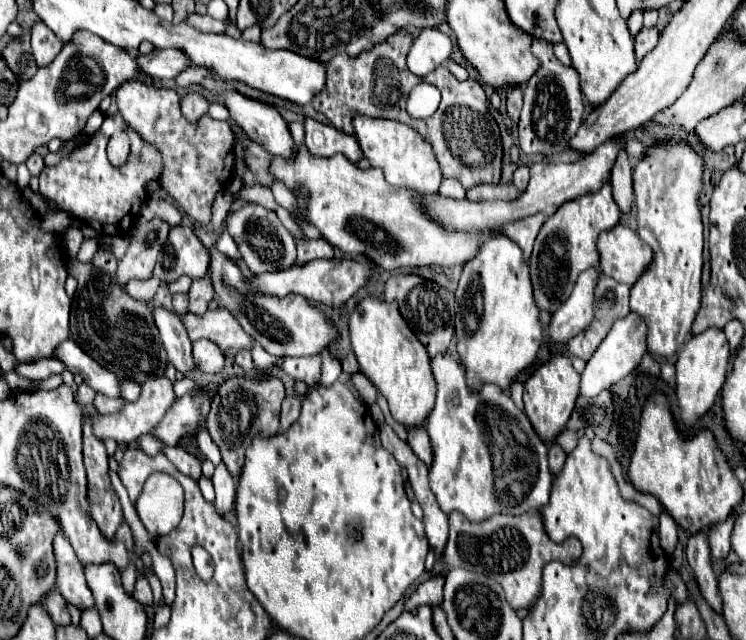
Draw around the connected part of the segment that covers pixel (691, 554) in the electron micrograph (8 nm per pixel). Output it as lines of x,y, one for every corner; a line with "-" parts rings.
706,532
690,536
688,546
686,546
686,558
688,558
688,564
692,568
694,578
698,580
702,596
706,598
706,602
716,612
720,612
722,610
722,598
720,598
720,592
718,592
714,568
712,568
712,554
708,550

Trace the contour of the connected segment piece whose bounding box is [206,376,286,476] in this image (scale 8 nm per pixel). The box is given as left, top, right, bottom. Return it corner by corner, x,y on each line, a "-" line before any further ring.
230,378
226,380
212,404
212,412
206,422
206,430
212,440
220,446
222,462
230,470
230,474
238,476
244,464
244,450
250,446
256,432
260,434
276,434
280,430
280,406
286,398
284,384
278,378
266,380
250,380
250,378

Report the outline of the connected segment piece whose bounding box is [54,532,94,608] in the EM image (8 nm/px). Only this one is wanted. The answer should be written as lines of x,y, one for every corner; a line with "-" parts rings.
58,532
54,538
54,556
58,564
56,588
60,590
60,594
66,598
66,602
74,606
92,608
94,600
84,580
84,572
82,572
84,564
76,558
70,542
64,538
62,532

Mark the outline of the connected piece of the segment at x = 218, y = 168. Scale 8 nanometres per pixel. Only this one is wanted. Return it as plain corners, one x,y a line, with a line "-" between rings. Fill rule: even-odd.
124,82
118,86
116,90
116,108
122,114
122,118
140,134
144,136
144,142
150,142
152,146
156,146
156,150
162,156
162,174
160,174
160,184
162,190
166,192
166,196
170,196
172,200
176,200
180,204
180,208
194,220
208,224
210,216
212,216
212,202
214,196
226,188
228,184
228,170
234,170
234,134
230,130
230,126
226,122
214,120
208,114
202,116
198,122
190,124
182,112
180,112
180,102
178,102
178,94
170,88
156,88
144,82

